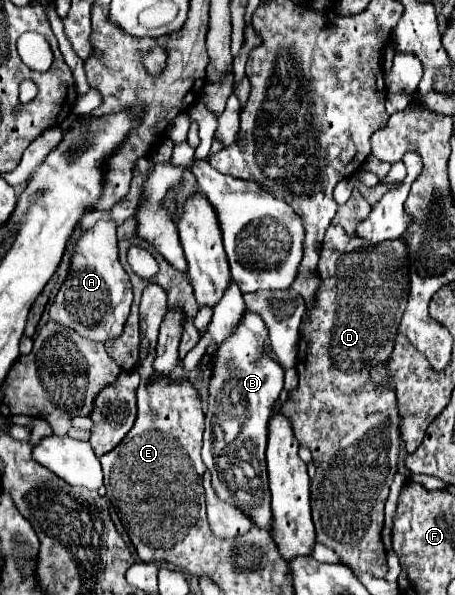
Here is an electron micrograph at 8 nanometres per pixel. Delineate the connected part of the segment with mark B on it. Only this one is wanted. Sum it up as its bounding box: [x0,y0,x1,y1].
[201,312,285,532]

